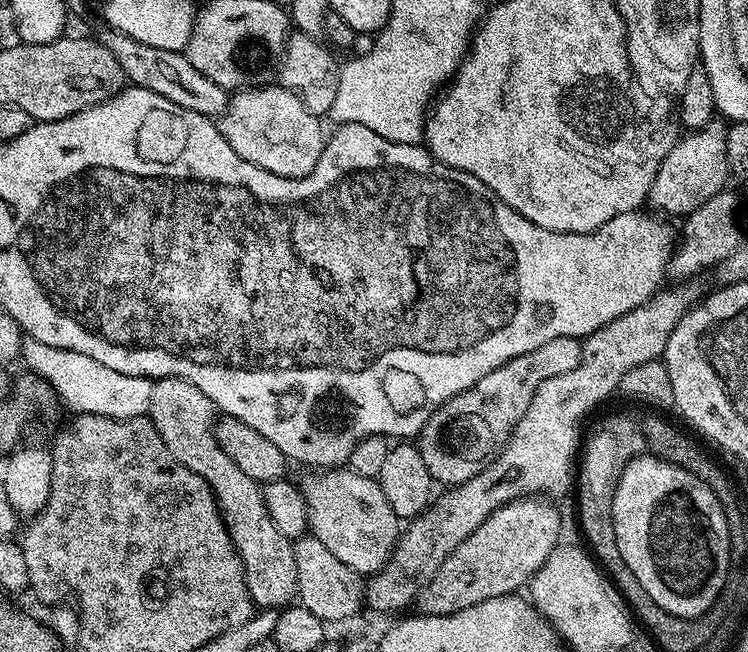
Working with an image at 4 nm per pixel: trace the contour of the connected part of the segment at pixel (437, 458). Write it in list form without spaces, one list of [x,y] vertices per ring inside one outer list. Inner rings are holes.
[[[563,336],[562,338],[550,338],[550,342],[542,342],[538,350],[530,350],[526,354],[518,354],[510,358],[502,366],[490,370],[486,378],[478,378],[474,386],[462,390],[454,398],[450,398],[445,404],[439,405],[428,415],[428,420],[421,428],[418,435],[418,447],[422,454],[422,462],[426,462],[426,470],[430,470],[433,481],[440,486],[455,486],[474,478],[486,466],[496,461],[496,455],[503,450],[506,442],[512,436],[514,426],[526,414],[526,406],[534,398],[534,390],[546,382],[546,378],[555,378],[557,374],[566,374],[582,362],[583,343],[577,337]]]

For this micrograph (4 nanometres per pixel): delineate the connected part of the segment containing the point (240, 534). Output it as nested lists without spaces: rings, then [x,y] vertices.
[[[162,376],[152,380],[147,417],[154,422],[170,454],[174,454],[174,458],[178,458],[178,462],[186,466],[186,470],[194,470],[194,474],[201,476],[212,488],[212,493],[216,495],[216,504],[224,516],[224,524],[228,527],[234,546],[242,558],[246,586],[253,605],[260,610],[280,610],[291,605],[297,599],[296,587],[298,586],[298,570],[294,566],[294,550],[292,549],[293,541],[287,540],[278,531],[278,526],[274,526],[270,518],[270,510],[266,510],[263,487],[257,484],[254,478],[242,474],[242,470],[234,466],[230,454],[226,454],[226,450],[218,446],[216,405],[210,402],[210,398],[206,398],[206,394],[202,394],[202,390],[198,390],[198,386],[194,386],[194,382],[186,382],[186,378],[177,376]]]

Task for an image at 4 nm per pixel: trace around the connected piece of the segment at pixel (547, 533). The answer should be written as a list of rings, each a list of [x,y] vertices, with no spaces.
[[[525,498],[511,500],[506,506],[494,510],[466,542],[462,542],[438,566],[438,574],[426,585],[418,597],[419,611],[425,616],[449,616],[458,610],[466,610],[470,606],[478,606],[478,602],[486,602],[486,598],[511,596],[521,591],[520,587],[527,585],[532,576],[550,558],[550,554],[561,543],[560,512],[553,501],[548,498]]]

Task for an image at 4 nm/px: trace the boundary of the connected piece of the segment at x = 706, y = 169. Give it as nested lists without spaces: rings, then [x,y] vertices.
[[[713,118],[704,128],[698,128],[681,135],[676,144],[666,154],[658,174],[654,178],[654,186],[650,186],[647,203],[652,204],[651,211],[656,214],[680,216],[686,218],[702,202],[714,198],[714,194],[725,191],[727,180],[730,180],[728,155],[726,154],[726,138],[728,128],[725,121]]]

